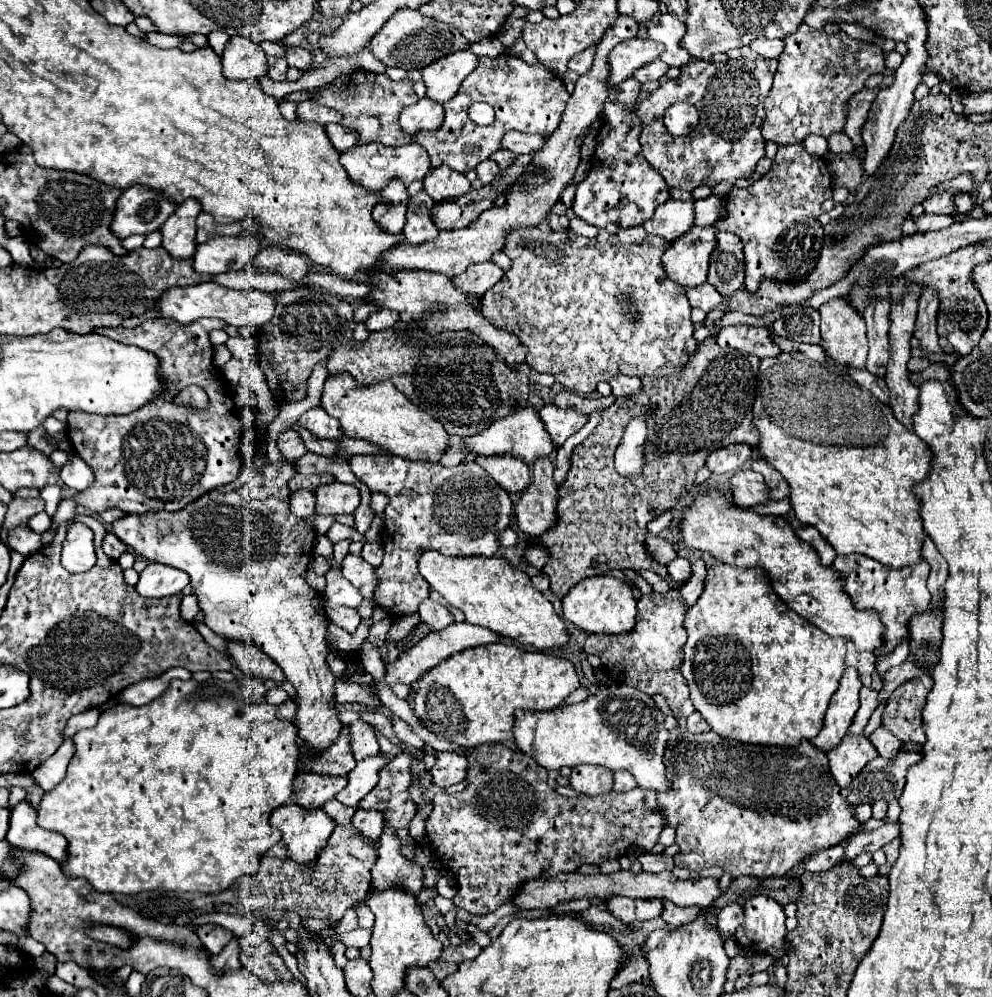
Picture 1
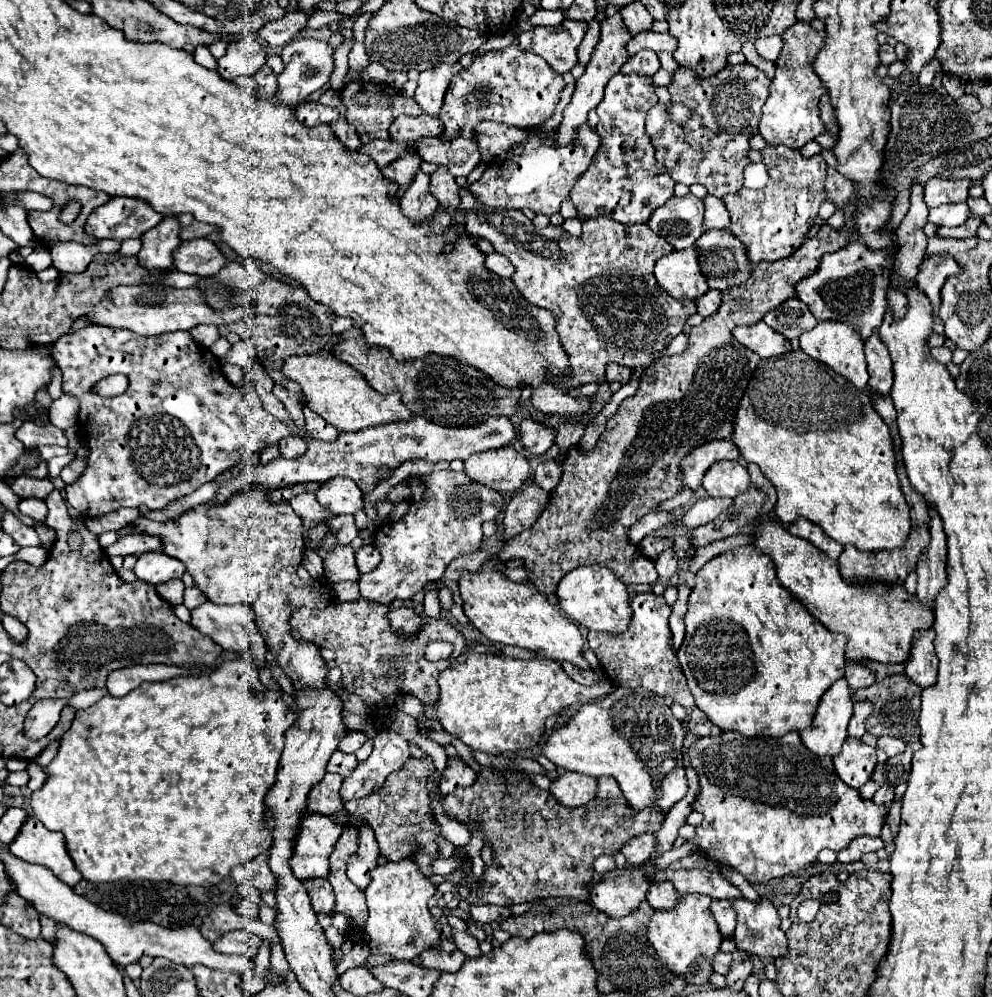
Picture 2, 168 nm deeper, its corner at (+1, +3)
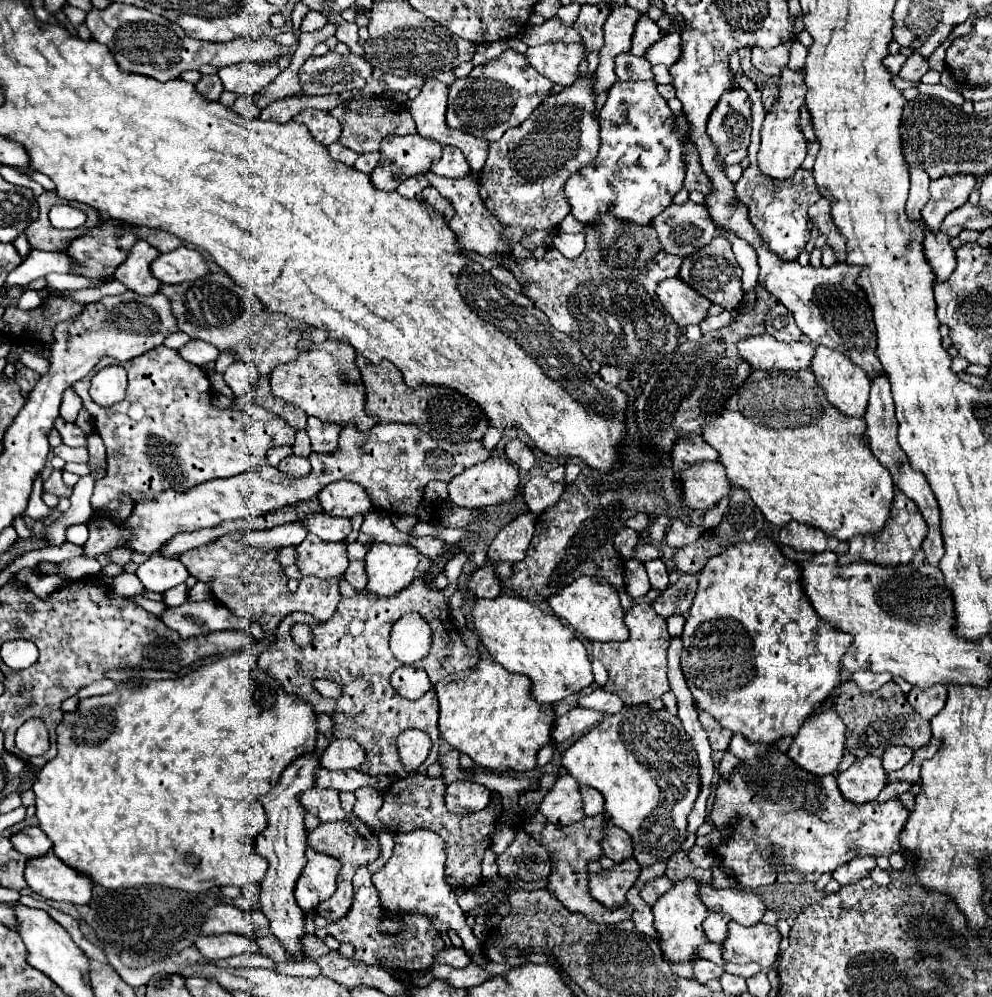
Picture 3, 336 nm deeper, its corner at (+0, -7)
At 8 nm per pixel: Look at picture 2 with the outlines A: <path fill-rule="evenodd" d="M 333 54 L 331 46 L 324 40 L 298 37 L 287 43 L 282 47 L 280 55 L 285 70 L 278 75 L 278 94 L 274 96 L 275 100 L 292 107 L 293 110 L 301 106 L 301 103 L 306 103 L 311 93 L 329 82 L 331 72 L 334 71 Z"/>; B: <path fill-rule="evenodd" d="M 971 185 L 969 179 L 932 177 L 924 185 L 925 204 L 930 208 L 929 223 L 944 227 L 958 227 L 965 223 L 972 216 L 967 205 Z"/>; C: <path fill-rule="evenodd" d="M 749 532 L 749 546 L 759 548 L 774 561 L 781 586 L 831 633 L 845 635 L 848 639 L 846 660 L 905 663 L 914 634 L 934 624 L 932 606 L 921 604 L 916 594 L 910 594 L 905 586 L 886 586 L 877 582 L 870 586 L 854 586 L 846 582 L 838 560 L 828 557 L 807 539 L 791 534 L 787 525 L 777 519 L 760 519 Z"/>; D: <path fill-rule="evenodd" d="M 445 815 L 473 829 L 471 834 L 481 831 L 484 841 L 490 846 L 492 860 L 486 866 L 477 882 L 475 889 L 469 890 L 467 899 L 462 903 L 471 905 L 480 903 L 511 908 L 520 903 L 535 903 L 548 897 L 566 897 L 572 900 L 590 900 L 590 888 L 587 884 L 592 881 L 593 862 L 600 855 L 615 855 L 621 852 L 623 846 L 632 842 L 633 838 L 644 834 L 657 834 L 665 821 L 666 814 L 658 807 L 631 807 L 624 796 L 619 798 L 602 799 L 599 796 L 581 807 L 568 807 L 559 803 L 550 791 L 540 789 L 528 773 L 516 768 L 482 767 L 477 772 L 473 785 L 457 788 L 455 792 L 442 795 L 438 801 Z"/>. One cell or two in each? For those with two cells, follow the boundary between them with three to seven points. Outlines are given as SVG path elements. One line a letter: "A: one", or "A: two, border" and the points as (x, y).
A: one
B: two, border (966, 202), (946, 203), (930, 208)
C: one
D: one

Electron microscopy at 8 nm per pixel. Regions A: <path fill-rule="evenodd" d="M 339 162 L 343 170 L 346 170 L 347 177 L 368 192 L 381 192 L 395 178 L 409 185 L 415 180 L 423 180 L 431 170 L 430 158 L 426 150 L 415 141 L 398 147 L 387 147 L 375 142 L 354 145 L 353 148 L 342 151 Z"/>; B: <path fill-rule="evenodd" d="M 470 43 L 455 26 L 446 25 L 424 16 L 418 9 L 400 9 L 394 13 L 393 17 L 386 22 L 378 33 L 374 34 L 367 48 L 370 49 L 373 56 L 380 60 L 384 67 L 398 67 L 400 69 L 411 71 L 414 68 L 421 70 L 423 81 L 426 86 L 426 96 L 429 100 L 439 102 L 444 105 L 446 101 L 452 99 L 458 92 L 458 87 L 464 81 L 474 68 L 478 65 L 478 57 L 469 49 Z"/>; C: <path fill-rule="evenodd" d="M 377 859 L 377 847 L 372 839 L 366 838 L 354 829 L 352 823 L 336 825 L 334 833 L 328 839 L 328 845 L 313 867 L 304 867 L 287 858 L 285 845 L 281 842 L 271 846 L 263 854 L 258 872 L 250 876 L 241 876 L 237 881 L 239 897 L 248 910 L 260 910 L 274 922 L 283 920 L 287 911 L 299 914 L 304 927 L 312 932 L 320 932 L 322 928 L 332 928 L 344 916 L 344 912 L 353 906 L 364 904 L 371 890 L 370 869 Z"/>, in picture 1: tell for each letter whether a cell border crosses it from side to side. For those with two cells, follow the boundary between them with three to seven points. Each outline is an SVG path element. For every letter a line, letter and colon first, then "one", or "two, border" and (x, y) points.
A: one
B: two, border (468, 48), (466, 47), (439, 57), (420, 69)
C: one

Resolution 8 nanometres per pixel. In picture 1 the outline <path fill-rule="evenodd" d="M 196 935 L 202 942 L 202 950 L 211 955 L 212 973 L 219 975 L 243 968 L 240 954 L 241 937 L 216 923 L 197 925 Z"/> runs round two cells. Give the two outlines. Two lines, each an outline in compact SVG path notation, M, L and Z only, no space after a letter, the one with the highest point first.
M216 923L197 925L195 931L203 944L202 950L209 952L210 955L222 952L235 937L234 932Z
M235 935L233 940L222 949L222 952L211 955L210 964L213 974L225 974L226 972L238 971L243 968L240 958L240 939L241 937Z

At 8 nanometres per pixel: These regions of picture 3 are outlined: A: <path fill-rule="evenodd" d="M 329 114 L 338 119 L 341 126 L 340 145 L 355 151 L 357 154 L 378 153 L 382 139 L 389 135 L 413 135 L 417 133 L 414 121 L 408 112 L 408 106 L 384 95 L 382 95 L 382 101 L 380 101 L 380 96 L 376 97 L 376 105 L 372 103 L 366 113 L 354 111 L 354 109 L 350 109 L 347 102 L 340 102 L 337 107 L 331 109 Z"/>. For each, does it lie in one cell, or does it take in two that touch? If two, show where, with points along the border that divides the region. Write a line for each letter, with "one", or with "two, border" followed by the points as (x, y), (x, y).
A: one

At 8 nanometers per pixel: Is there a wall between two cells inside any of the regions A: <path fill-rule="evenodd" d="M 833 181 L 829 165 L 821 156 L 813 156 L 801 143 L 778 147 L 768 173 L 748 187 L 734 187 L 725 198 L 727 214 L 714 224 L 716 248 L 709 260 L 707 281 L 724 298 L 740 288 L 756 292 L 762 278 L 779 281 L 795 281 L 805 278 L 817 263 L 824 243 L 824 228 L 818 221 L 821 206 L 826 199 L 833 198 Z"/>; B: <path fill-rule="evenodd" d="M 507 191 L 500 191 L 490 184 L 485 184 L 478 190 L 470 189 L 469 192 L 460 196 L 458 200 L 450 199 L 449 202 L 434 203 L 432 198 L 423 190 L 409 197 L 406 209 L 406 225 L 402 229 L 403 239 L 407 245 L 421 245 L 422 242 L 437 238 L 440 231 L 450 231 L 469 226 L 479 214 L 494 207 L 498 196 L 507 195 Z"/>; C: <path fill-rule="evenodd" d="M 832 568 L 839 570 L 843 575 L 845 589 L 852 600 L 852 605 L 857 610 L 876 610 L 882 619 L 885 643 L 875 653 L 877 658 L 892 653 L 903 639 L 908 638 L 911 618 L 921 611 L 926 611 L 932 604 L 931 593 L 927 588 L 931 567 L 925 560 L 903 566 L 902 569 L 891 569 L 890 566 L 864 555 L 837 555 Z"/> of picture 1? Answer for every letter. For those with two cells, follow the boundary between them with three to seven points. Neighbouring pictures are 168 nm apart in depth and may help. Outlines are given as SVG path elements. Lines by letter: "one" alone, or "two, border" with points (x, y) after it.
A: two, border (716, 231), (730, 231), (742, 244), (744, 256), (743, 286)
B: two, border (435, 203), (430, 210), (430, 217), (440, 230)
C: one

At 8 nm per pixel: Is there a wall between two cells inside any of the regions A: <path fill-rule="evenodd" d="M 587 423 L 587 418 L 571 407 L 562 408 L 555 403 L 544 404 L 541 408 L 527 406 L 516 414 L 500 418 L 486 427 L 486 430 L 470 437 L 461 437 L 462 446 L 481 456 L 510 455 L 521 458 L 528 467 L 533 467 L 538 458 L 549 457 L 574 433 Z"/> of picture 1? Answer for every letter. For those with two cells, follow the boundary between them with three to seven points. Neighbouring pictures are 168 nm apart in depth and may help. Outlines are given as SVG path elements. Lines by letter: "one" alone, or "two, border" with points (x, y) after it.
A: two, border (538, 409), (537, 415), (541, 419), (541, 423), (556, 449)

